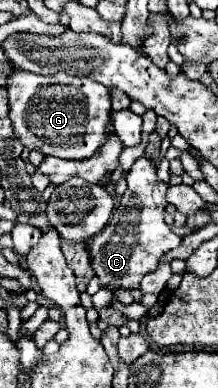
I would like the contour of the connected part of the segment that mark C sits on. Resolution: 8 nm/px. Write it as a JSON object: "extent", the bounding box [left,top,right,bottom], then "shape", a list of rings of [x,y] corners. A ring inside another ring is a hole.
{"extent":[88,156,180,292],"shape":[[[144,156],[136,160],[128,172],[128,188],[118,200],[112,220],[106,228],[90,238],[88,250],[92,254],[92,268],[100,280],[102,288],[116,292],[118,288],[138,290],[146,274],[158,268],[160,258],[180,246],[180,236],[176,236],[170,226],[164,222],[166,212],[166,190],[168,186],[158,180],[156,168]]]}

